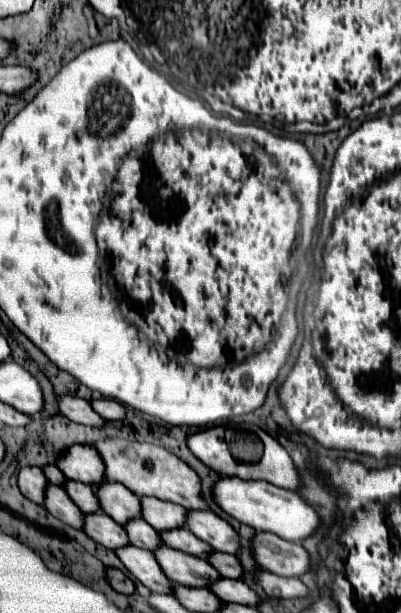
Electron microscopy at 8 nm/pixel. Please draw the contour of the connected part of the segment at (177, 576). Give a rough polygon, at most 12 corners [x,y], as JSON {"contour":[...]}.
{"contour":[[155,550],[175,584],[205,588],[219,572],[205,558]]}

